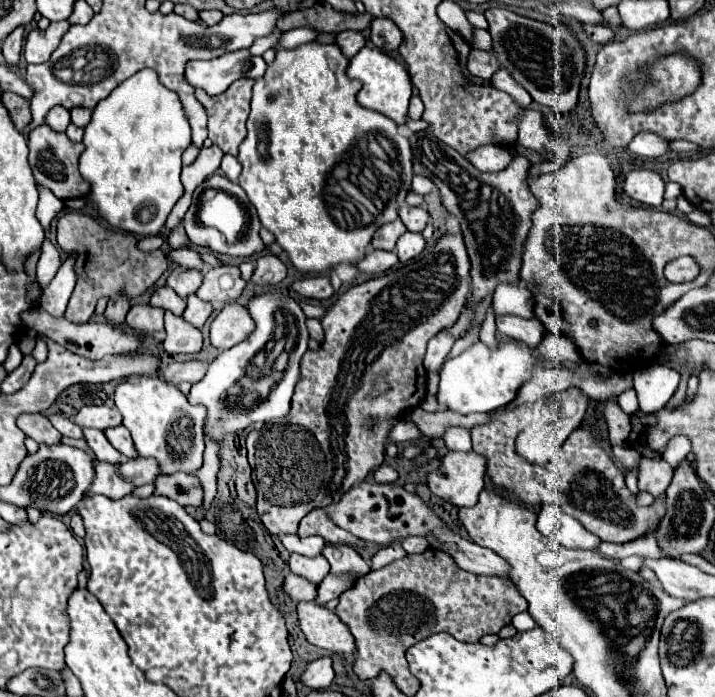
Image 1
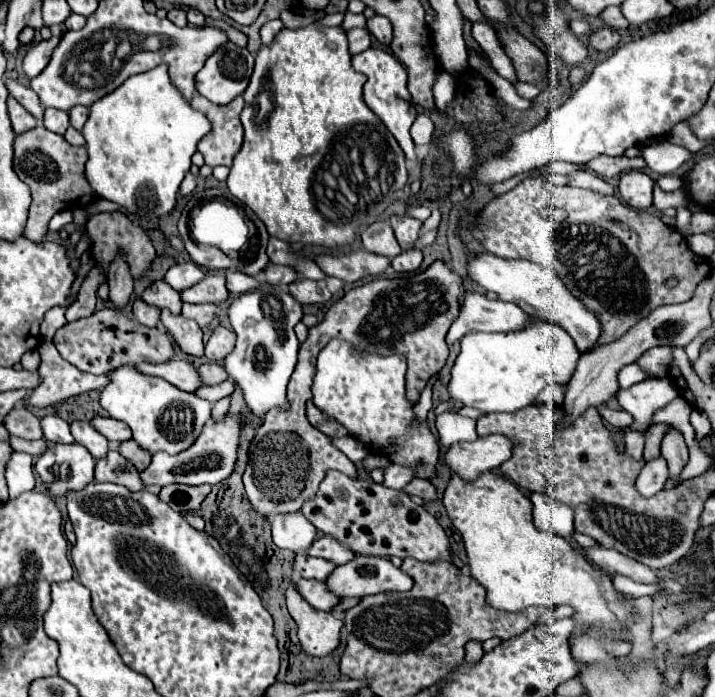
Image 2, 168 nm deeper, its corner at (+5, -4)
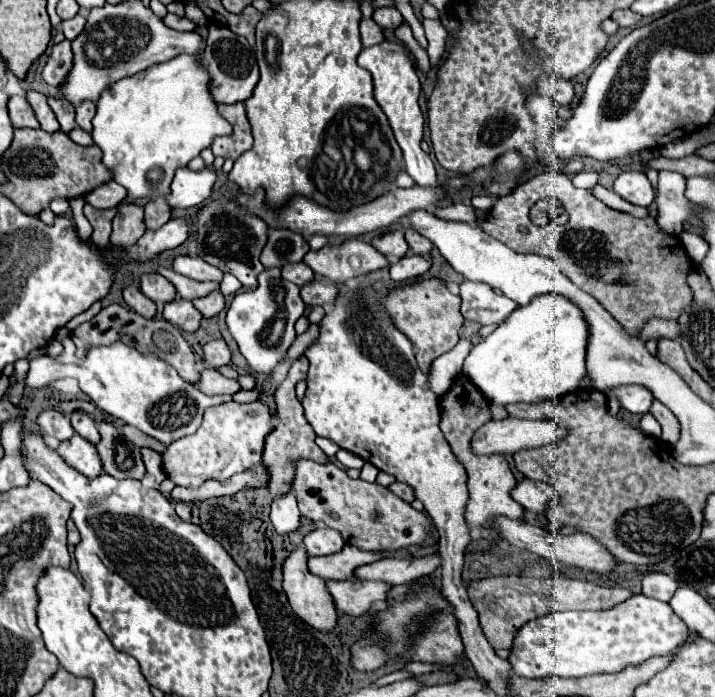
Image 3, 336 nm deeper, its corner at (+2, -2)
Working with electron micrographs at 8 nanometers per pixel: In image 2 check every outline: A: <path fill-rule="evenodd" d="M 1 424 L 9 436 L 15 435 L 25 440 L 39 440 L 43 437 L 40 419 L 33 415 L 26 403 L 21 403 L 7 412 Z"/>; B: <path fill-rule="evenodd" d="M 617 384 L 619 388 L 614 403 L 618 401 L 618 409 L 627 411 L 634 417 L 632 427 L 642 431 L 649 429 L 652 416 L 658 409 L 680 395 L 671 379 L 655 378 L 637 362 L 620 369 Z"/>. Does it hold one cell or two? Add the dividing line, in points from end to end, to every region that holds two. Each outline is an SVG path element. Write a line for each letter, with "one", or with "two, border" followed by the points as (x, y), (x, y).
A: one
B: two, border (653, 377), (646, 378), (627, 387), (619, 388)

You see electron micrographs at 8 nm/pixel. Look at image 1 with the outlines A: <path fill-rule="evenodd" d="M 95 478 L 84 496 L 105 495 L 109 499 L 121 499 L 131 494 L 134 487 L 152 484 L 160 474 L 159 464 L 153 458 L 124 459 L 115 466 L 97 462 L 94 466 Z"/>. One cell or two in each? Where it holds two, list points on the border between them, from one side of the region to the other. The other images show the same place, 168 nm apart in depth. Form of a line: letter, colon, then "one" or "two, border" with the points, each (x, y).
A: two, border (116, 466), (117, 472), (134, 486)

